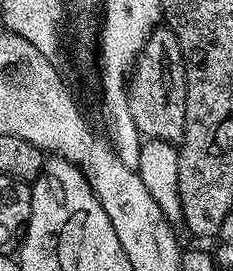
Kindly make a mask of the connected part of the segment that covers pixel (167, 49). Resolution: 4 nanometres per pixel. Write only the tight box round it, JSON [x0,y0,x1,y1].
[128,27,186,143]

